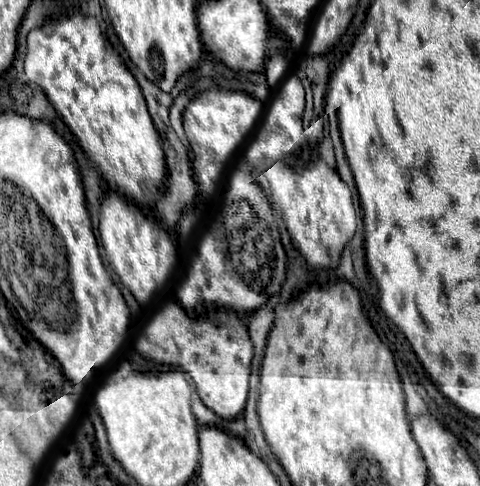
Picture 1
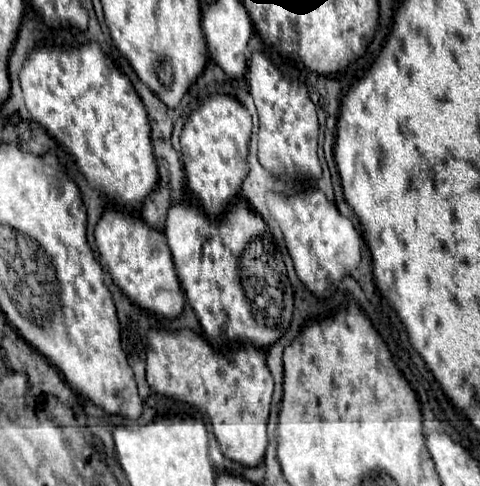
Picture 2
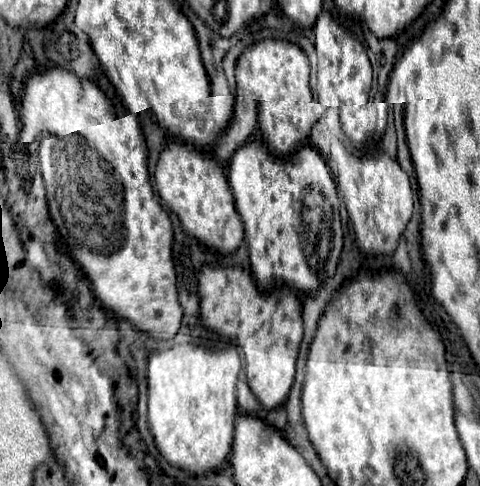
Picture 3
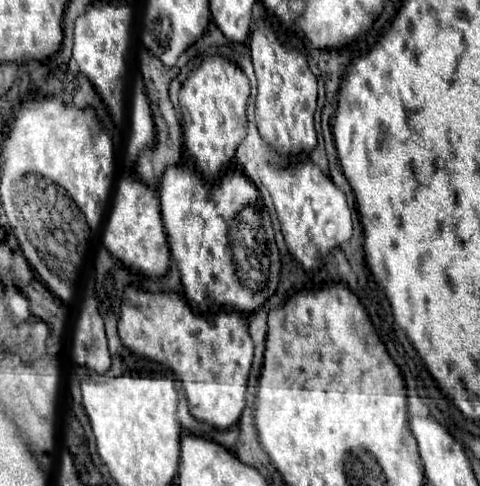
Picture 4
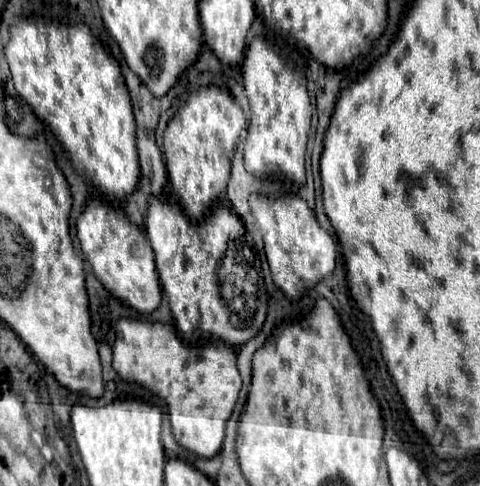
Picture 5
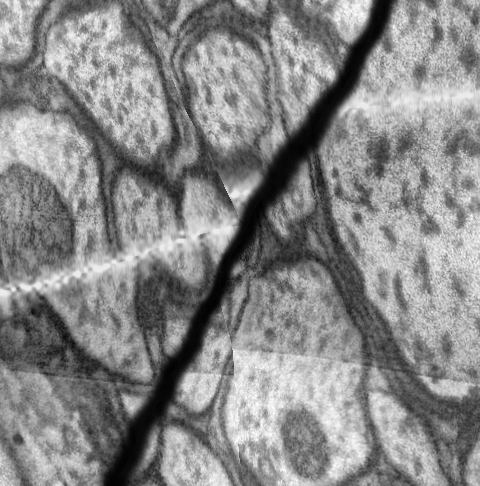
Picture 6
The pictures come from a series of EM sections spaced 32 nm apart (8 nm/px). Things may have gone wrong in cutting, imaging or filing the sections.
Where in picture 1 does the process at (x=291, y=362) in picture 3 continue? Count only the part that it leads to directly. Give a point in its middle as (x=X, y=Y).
(x=213, y=351)

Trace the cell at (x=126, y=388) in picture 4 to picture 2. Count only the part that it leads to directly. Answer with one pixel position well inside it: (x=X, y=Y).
(x=168, y=463)

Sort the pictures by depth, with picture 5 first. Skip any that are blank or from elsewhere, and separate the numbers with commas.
5, 2, 4, 6, 1, 3

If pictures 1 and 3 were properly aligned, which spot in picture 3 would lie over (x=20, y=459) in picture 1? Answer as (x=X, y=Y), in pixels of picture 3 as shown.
(x=17, y=389)

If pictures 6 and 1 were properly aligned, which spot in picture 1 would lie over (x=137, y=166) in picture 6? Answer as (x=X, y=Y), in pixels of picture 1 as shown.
(x=124, y=194)

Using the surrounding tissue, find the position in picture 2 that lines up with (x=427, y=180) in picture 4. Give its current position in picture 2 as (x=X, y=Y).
(x=425, y=200)

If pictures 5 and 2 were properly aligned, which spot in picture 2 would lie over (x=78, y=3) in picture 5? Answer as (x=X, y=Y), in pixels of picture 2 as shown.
(x=87, y=24)

